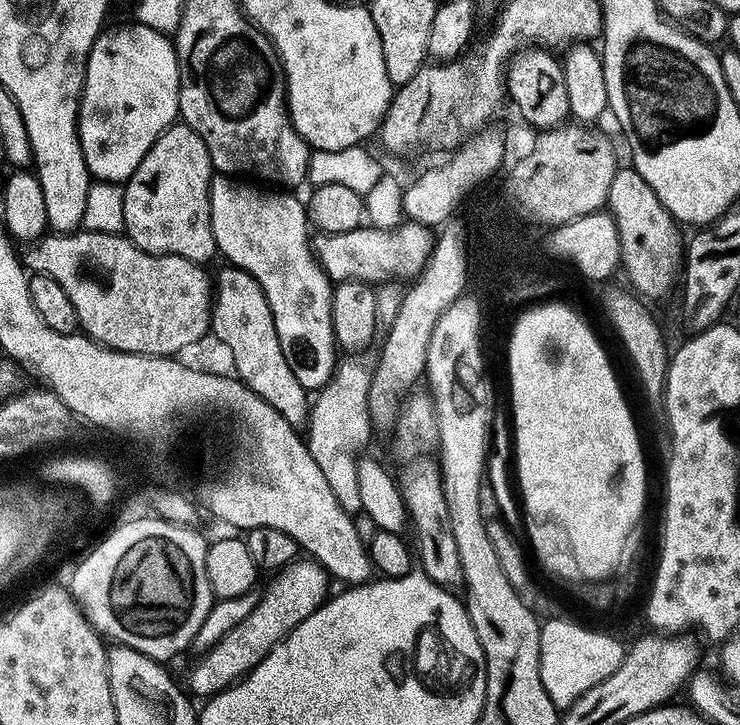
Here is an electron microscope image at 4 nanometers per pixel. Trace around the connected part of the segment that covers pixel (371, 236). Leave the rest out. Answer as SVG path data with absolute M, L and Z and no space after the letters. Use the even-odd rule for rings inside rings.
M403 222L390 229L361 226L349 232L322 232L313 235L310 241L317 263L331 281L360 281L380 286L385 282L398 282L394 280L416 280L432 253L434 236L422 224Z

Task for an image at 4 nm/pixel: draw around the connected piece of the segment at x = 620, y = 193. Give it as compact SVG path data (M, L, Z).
M617 167L606 208L618 230L622 272L628 275L631 287L648 302L670 295L682 268L682 228L662 206L658 194L650 190L650 182L633 167Z

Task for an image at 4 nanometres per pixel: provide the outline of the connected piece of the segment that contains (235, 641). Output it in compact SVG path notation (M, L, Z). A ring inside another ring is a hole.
M297 558L275 573L269 579L272 581L269 582L268 589L260 592L260 601L254 610L212 649L199 657L200 661L189 670L188 684L186 683L187 691L193 697L217 696L219 692L247 676L254 666L258 666L258 662L262 662L262 658L266 658L266 654L275 644L285 640L303 620L310 618L310 614L314 614L314 610L318 610L324 603L329 595L328 573L315 562L303 564L302 560Z

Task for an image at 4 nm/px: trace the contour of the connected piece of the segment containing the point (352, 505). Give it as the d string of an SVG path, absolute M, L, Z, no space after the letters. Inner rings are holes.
M370 350L341 355L330 381L317 391L309 407L306 443L311 457L325 475L339 504L350 514L359 513L362 509L357 472L359 457L356 449L366 447L372 434L374 435L368 408L368 392L376 364L377 357Z

